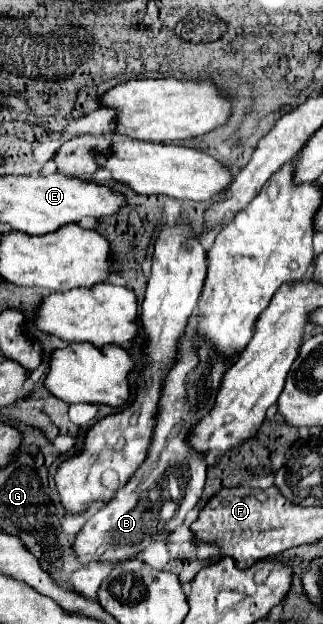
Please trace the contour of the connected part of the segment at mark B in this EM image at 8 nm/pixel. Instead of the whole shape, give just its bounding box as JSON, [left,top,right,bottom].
[75,328,235,562]

